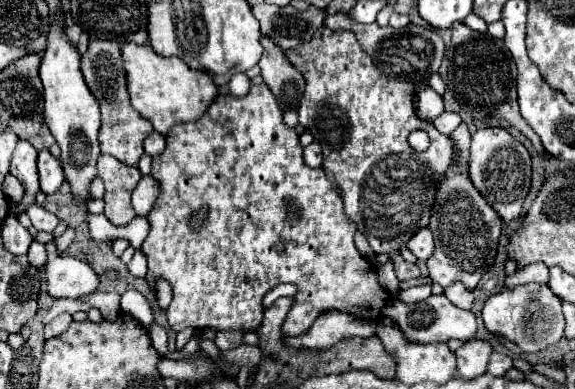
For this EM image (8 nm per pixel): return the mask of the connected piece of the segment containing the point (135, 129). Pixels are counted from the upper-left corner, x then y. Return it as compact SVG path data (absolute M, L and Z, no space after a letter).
M91 41L87 53L81 59L81 71L89 91L99 101L101 109L101 131L99 131L101 153L113 155L125 165L137 165L143 155L143 141L147 139L147 135L153 133L153 125L131 107L121 45L115 41Z

